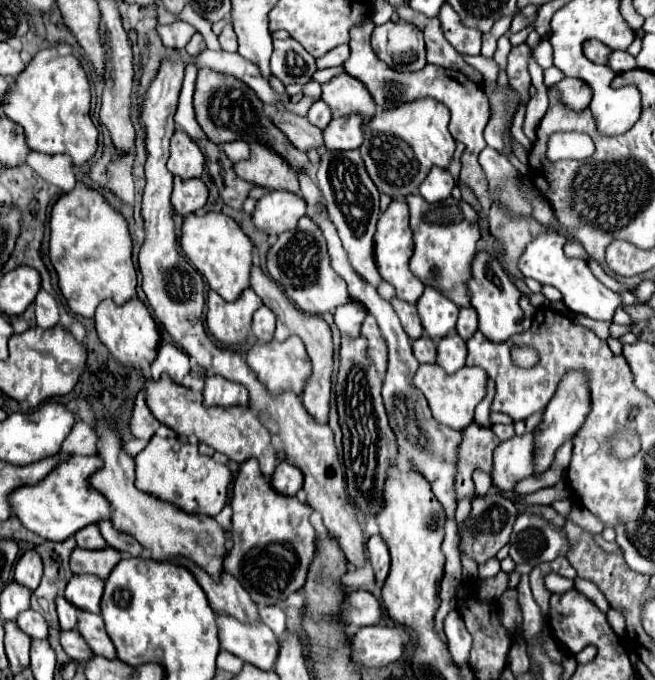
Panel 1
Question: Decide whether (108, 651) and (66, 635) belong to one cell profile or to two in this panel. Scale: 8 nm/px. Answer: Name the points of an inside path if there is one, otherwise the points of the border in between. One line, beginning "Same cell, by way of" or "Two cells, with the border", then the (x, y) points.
Two cells, with the border (76, 629), (79, 630), (85, 642), (89, 645), (93, 655)

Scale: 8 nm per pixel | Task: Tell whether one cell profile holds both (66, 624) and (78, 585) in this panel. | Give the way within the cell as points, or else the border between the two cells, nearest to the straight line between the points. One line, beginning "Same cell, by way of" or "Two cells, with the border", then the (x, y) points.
Two cells, with the border (63, 594), (64, 597), (67, 599), (67, 602), (70, 602), (71, 604), (73, 604), (73, 606), (76, 606), (78, 610)

